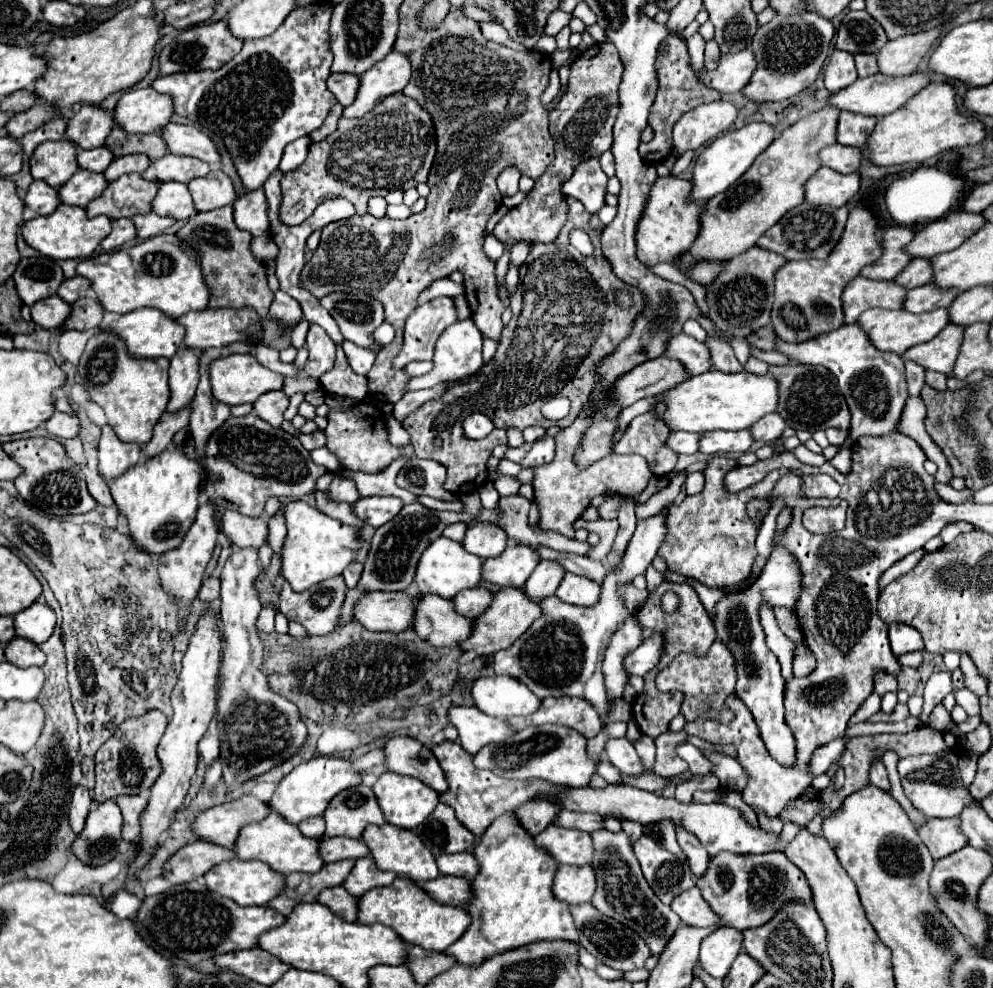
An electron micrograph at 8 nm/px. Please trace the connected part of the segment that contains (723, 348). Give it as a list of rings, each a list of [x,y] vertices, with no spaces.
[[[721,332],[721,336],[723,336],[721,340],[709,340],[707,338],[707,342],[705,342],[705,344],[709,344],[709,350],[713,352],[713,364],[715,364],[715,368],[719,372],[727,372],[727,374],[741,372],[743,366],[733,356],[733,348],[729,348],[729,344],[725,344],[725,336],[729,336],[729,334]]]

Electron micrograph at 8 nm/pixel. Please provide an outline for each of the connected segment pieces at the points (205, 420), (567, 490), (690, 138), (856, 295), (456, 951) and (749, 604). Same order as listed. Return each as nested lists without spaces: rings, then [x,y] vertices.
[[[233,342],[223,348],[209,348],[199,358],[199,376],[201,378],[199,378],[195,398],[191,402],[191,416],[189,416],[189,430],[195,440],[195,448],[197,448],[199,456],[205,454],[207,438],[231,416],[227,404],[213,400],[211,384],[209,384],[209,364],[211,364],[211,360],[215,360],[219,356],[229,356],[233,352],[249,354],[251,344],[249,342]]]
[[[589,400],[589,404],[577,416],[573,426],[557,432],[555,440],[559,440],[559,446],[557,446],[553,462],[533,468],[535,470],[535,480],[533,480],[535,504],[537,504],[539,514],[541,514],[539,526],[543,530],[559,532],[559,534],[563,534],[567,538],[575,536],[573,522],[589,506],[593,496],[599,496],[599,494],[603,494],[607,490],[613,490],[613,492],[621,492],[625,496],[637,498],[647,488],[649,480],[653,478],[653,474],[649,472],[649,466],[645,464],[645,458],[641,458],[637,454],[631,454],[631,456],[605,456],[597,464],[589,466],[589,470],[585,470],[585,472],[581,472],[573,464],[573,452],[577,450],[577,444],[581,442],[581,434],[585,434],[585,428],[589,428],[589,424],[593,424],[593,416],[589,414],[591,412],[591,404],[593,404],[593,400]]]
[[[723,100],[685,112],[673,128],[673,154],[681,156],[687,150],[697,150],[699,146],[715,140],[733,126],[735,118],[737,108]]]
[[[863,276],[853,278],[853,284],[847,284],[841,296],[845,324],[853,324],[857,316],[869,308],[885,308],[885,310],[901,308],[901,300],[905,300],[905,292],[907,290],[897,288],[893,280],[881,282],[881,280],[865,280]]]
[[[507,812],[489,824],[489,828],[481,836],[481,842],[475,846],[473,856],[479,862],[479,874],[473,878],[471,898],[463,906],[471,916],[471,924],[465,930],[465,934],[445,950],[447,956],[453,956],[463,966],[481,966],[487,958],[495,954],[515,950],[541,940],[567,940],[579,944],[579,936],[573,926],[569,904],[561,904],[561,900],[557,900],[551,892],[551,882],[553,882],[553,872],[557,870],[557,862],[547,852],[539,850],[533,844],[533,838],[527,832],[523,832],[519,824],[515,824],[513,812]]]
[[[777,546],[767,564],[763,566],[761,574],[755,578],[755,582],[743,590],[725,594],[715,604],[715,616],[713,616],[713,628],[717,632],[717,638],[729,648],[731,656],[735,658],[735,672],[737,672],[737,686],[735,692],[745,702],[745,706],[751,710],[757,726],[759,736],[765,742],[765,748],[779,764],[793,764],[795,756],[795,740],[789,732],[789,726],[785,724],[785,708],[783,708],[783,688],[785,680],[781,676],[779,660],[769,650],[765,652],[765,632],[759,622],[759,608],[761,604],[767,604],[769,608],[775,606],[785,607],[795,611],[797,592],[801,592],[801,572],[793,568],[793,560],[785,548]]]

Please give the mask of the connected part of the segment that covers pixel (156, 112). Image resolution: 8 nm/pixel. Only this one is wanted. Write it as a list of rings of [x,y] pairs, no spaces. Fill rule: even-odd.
[[[153,88],[125,92],[113,112],[115,124],[129,134],[151,134],[163,128],[173,114],[169,96],[155,92]]]

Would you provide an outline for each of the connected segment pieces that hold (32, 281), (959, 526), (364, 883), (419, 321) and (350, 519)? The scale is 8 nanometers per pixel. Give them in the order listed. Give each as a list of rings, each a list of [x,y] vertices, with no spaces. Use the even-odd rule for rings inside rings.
[[[35,256],[19,260],[13,280],[19,298],[25,300],[27,306],[31,306],[37,300],[53,296],[65,278],[61,268],[51,258]]]
[[[953,522],[953,524],[945,526],[945,528],[939,532],[939,536],[941,536],[941,540],[943,540],[945,544],[949,544],[949,542],[953,542],[959,534],[971,532],[971,530],[973,530],[973,524],[969,524],[969,522]]]
[[[363,856],[357,860],[357,864],[353,866],[351,874],[347,876],[347,880],[343,882],[343,888],[359,898],[363,896],[367,890],[377,888],[377,886],[387,886],[397,878],[397,874],[393,872],[381,872],[379,868],[375,868],[373,860],[369,860],[369,856]]]
[[[441,296],[417,306],[405,322],[403,350],[393,360],[393,368],[403,368],[413,360],[431,360],[437,338],[457,320],[453,298]]]
[[[317,491],[315,498],[319,510],[344,524],[357,526],[363,529],[364,538],[370,540],[370,534],[373,534],[374,529],[364,524],[354,515],[351,504],[330,501],[324,491]]]

